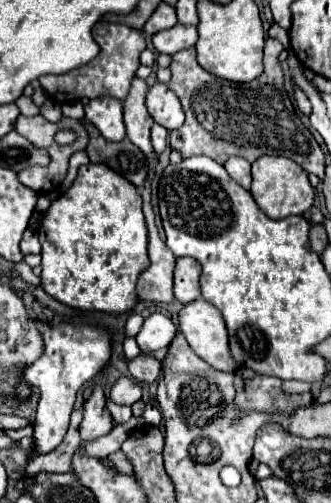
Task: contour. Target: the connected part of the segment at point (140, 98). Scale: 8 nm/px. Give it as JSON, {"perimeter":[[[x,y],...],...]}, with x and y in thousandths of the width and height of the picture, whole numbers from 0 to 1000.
{"perimeter":[[[408,155],[396,163],[396,179],[390,179],[384,195],[372,199],[372,223],[378,223],[384,274],[444,306],[456,326],[468,326],[474,314],[468,314],[468,302],[450,282],[450,258],[462,250],[462,235],[444,227],[444,215],[438,215],[444,179],[450,179],[450,171],[438,167],[438,159]]]}

